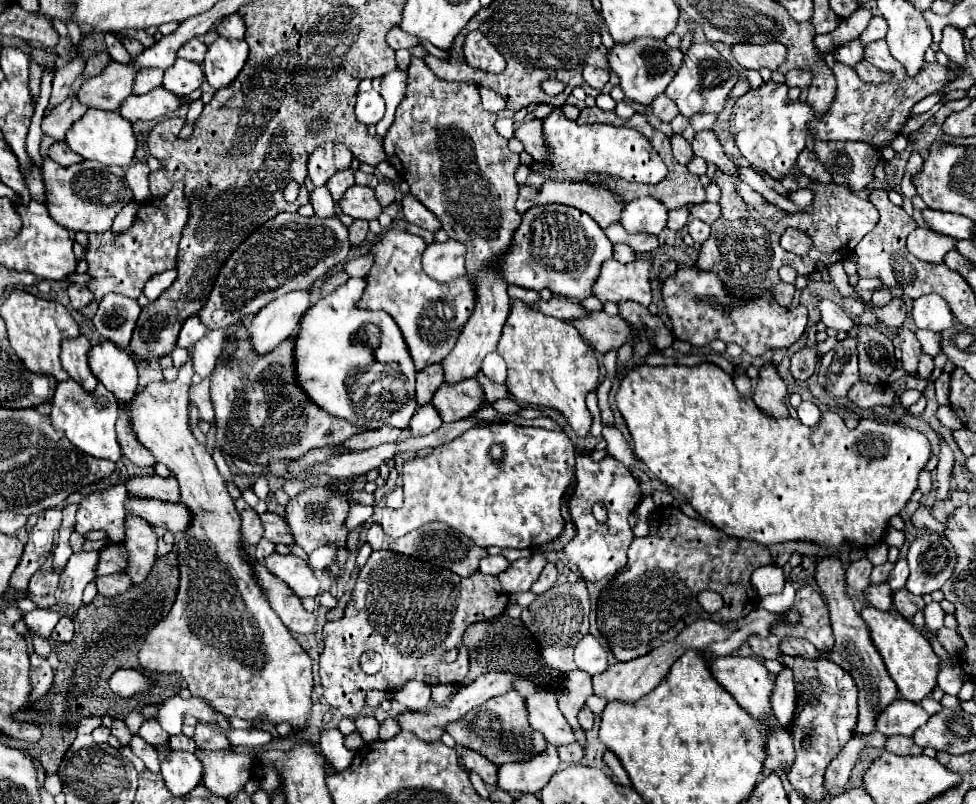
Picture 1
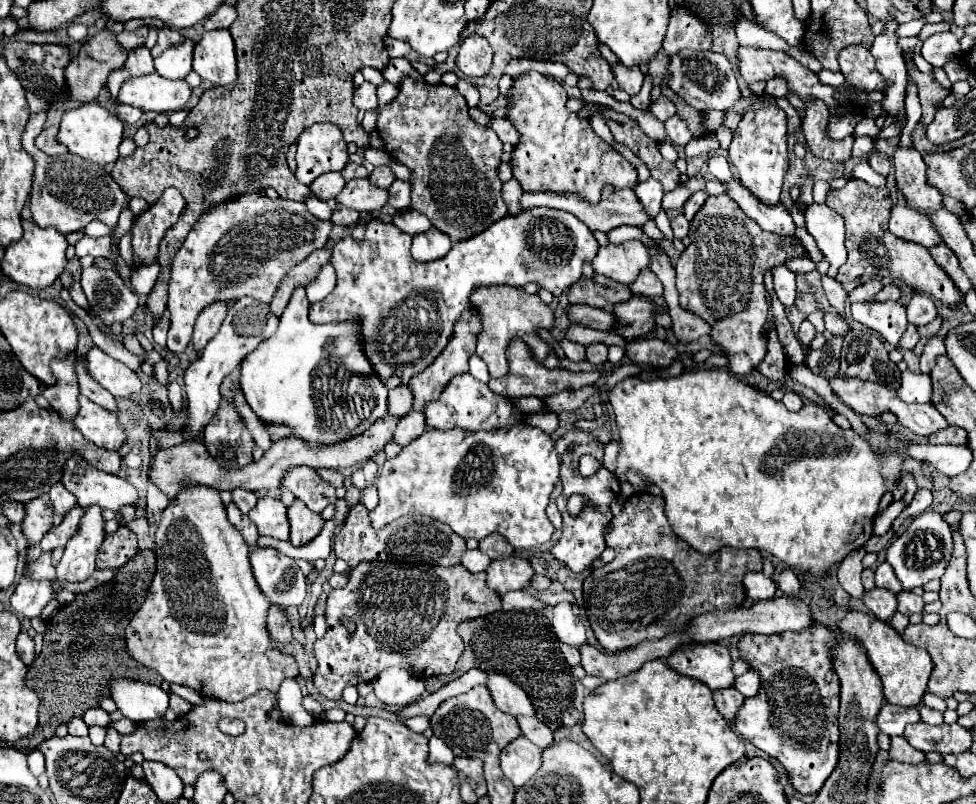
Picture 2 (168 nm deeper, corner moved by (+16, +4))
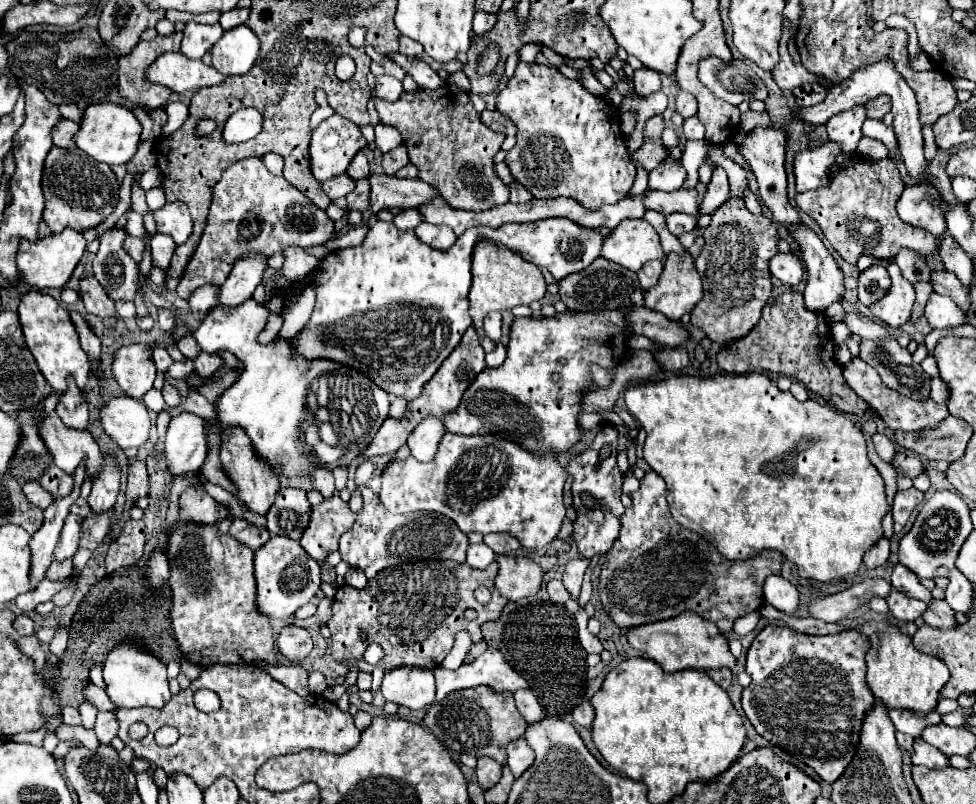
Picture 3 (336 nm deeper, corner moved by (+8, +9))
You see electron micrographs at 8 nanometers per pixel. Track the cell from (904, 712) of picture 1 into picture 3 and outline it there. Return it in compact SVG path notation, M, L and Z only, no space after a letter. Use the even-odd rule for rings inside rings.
M894 708L894 710L888 710L888 716L890 720L894 722L896 730L898 732L904 732L904 734L910 734L910 736L920 736L922 730L930 724L938 724L942 722L940 714L936 710L932 712L912 712L912 710L900 710L900 708Z

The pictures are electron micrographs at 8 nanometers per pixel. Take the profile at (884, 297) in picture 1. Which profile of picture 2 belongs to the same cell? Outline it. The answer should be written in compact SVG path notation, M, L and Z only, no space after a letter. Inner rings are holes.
M870 279L870 281L858 285L856 289L852 289L848 293L848 299L852 303L866 303L866 301L872 301L880 289L882 289L882 281L880 279Z

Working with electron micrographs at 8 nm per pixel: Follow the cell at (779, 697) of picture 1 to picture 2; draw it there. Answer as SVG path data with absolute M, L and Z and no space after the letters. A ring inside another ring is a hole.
M746 671L744 675L736 677L736 679L734 679L734 689L736 689L738 693L742 693L744 697L750 697L750 693L754 693L754 691L758 689L758 677L756 677L756 673Z

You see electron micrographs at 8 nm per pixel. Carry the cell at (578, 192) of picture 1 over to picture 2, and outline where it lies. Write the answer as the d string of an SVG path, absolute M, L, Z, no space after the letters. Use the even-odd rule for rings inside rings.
M620 189L620 193L608 193L600 205L588 205L586 201L580 201L580 197L572 197L572 193L524 193L520 199L522 209L532 209L532 207L552 207L552 209L562 209L572 215L576 215L582 223L586 223L592 231L612 231L614 227L626 223L626 225L644 225L652 217L646 213L644 205L640 205L640 199L632 189Z

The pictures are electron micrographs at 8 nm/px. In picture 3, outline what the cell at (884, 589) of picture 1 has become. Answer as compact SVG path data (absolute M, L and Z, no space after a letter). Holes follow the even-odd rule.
M892 588L890 596L886 596L886 604L890 608L890 614L898 620L904 620L904 622L916 620L926 610L926 604L922 600L908 598L908 596L900 594L896 588Z

